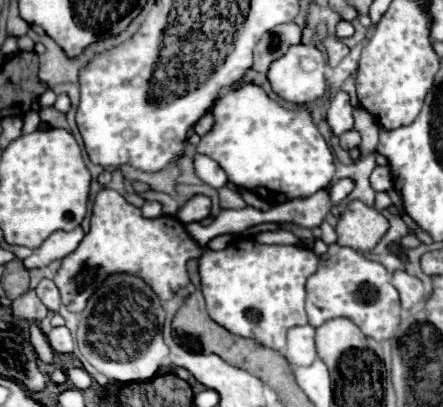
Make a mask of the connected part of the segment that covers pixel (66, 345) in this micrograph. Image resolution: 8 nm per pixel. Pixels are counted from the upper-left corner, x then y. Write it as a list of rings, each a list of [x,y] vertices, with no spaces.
[[[66,326],[52,328],[48,334],[48,342],[56,352],[74,352],[76,350],[76,340]]]

